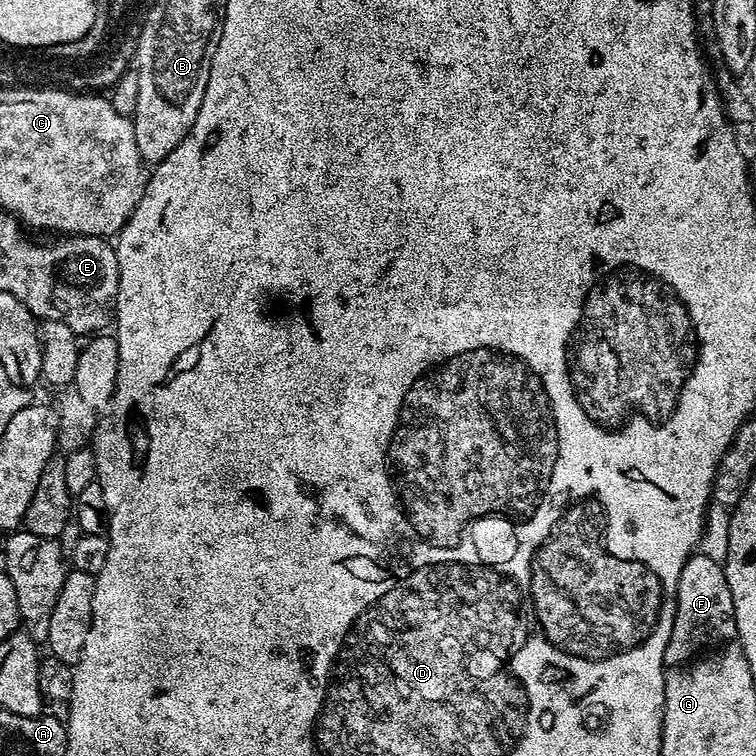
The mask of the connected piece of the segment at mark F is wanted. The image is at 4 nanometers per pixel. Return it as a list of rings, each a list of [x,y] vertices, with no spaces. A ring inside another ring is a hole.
[[[709,554],[688,556],[681,566],[681,574],[677,580],[676,613],[664,655],[665,665],[675,666],[717,642],[731,641],[735,631],[734,602],[730,594],[728,579],[724,573],[723,563],[717,557]],[[707,644],[712,645],[707,646]],[[699,648],[704,649],[699,650]],[[691,652],[696,653],[691,654]]]

